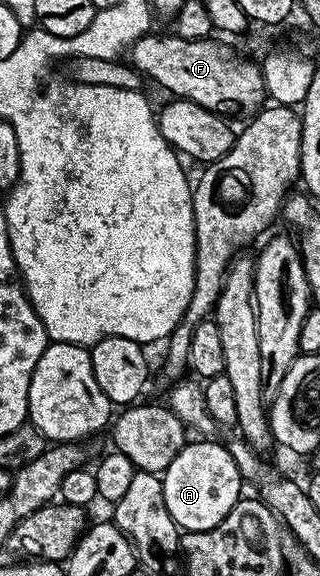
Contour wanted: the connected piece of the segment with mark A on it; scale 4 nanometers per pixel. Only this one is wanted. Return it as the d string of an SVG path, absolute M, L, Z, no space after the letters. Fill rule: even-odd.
M217 439L190 440L175 459L171 459L171 467L167 467L161 482L163 483L163 499L167 499L167 511L171 511L171 519L175 519L178 530L186 533L202 533L211 531L237 506L243 496L243 482L239 475L239 467L235 467L235 459L231 459L231 451Z

